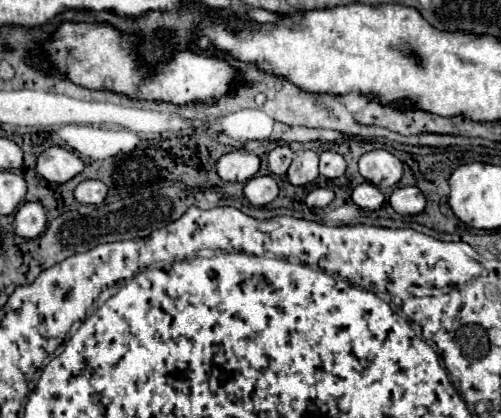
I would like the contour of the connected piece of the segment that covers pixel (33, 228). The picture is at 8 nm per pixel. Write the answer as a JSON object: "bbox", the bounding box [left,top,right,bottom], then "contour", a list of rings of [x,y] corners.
{"bbox":[16,202,46,240],"contour":[[[24,202],[16,212],[16,234],[32,240],[38,238],[46,228],[46,212],[40,202]]]}

